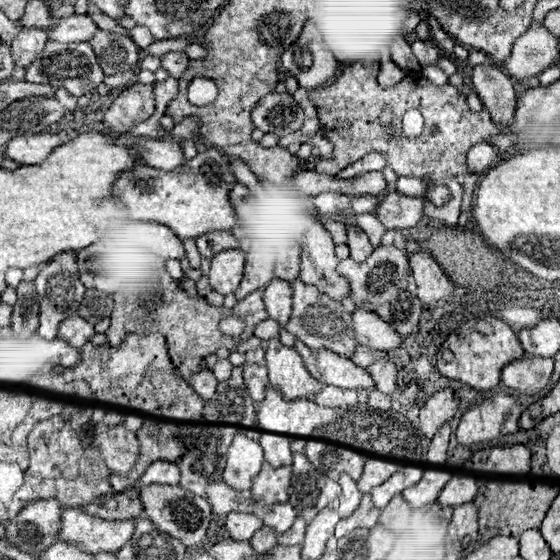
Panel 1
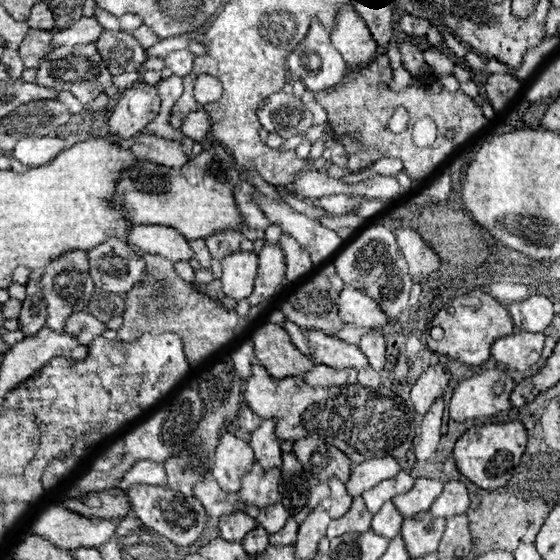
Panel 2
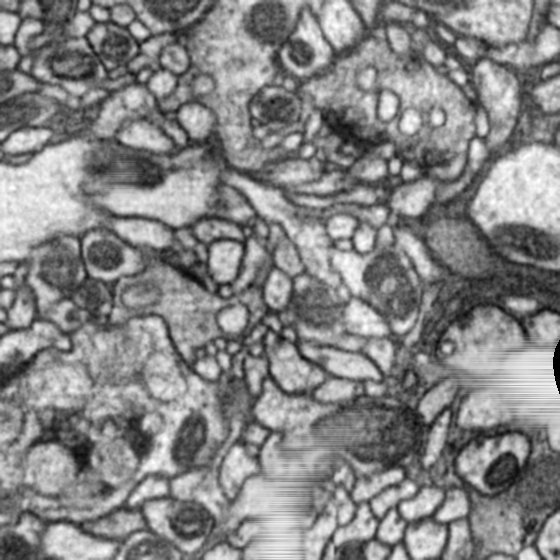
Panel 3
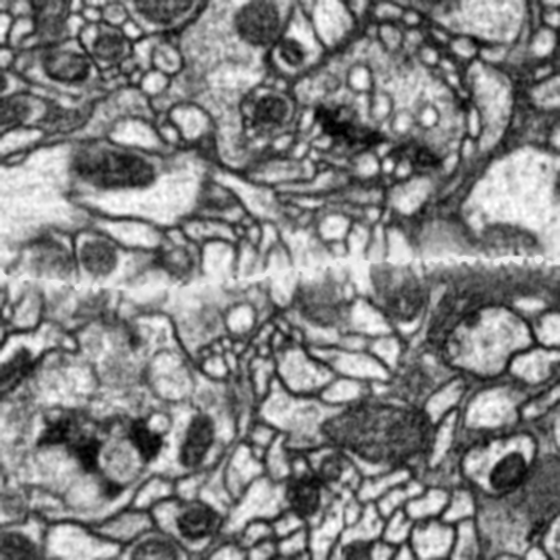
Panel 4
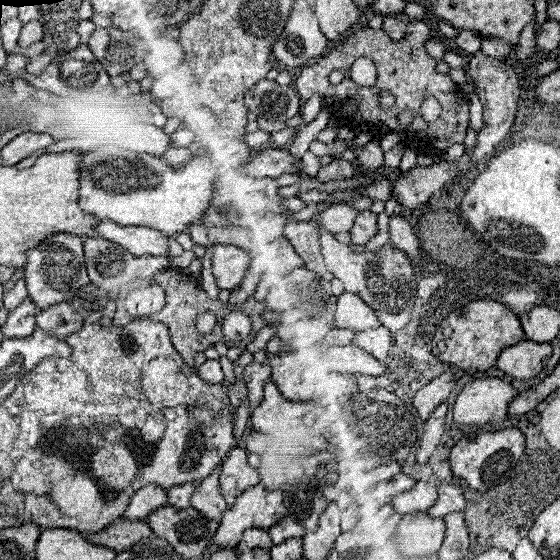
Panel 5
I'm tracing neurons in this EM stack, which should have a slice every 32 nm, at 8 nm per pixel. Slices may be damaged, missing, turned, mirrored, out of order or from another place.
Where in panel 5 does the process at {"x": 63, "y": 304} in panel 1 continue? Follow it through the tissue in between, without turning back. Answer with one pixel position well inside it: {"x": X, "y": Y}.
{"x": 55, "y": 271}

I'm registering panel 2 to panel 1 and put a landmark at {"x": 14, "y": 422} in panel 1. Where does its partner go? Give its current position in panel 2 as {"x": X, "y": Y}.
{"x": 26, "y": 458}

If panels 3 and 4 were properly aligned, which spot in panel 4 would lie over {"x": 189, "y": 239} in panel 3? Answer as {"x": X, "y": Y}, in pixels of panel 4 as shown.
{"x": 182, "y": 239}

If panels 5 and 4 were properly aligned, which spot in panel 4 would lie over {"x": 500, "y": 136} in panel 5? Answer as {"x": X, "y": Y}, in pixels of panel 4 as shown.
{"x": 496, "y": 142}

